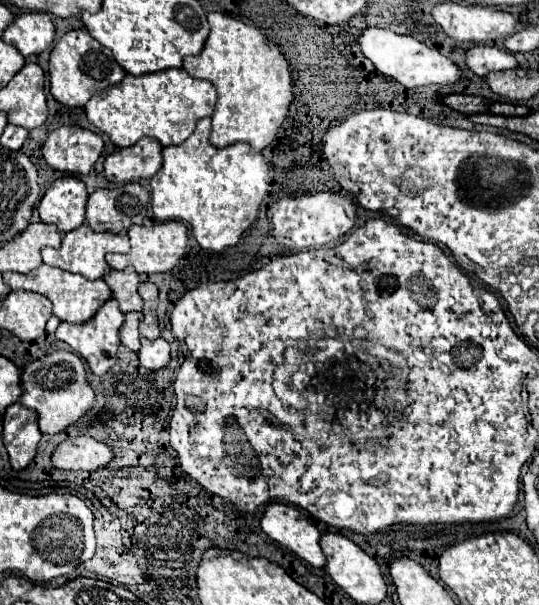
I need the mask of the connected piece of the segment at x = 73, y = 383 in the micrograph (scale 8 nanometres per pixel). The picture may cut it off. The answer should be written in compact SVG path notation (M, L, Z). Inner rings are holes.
M68 350L46 354L22 370L20 404L38 412L38 428L42 434L58 434L74 424L94 402L94 390L86 380L82 360Z

